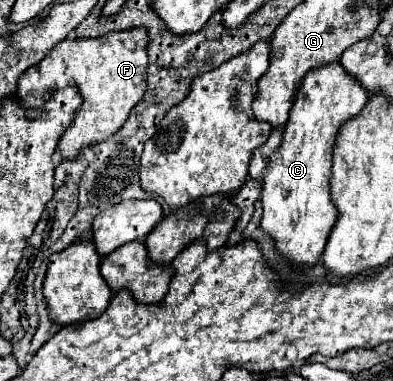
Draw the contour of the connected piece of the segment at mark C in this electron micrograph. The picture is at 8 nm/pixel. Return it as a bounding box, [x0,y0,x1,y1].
[261,63,369,271]

